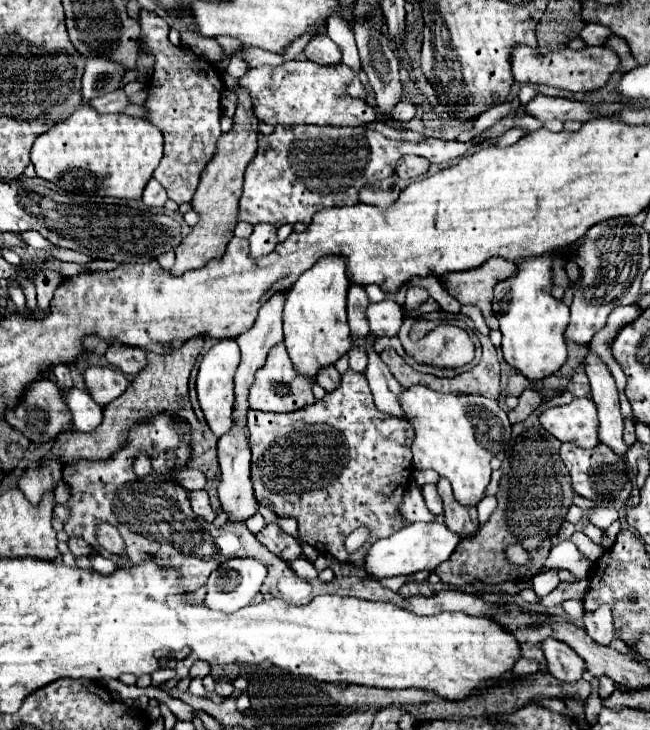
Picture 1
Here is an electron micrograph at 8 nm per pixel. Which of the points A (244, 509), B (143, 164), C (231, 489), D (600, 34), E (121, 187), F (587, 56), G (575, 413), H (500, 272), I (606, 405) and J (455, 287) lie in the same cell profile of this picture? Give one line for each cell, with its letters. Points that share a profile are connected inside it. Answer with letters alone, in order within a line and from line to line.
A C
B E
D
F
G
H J
I

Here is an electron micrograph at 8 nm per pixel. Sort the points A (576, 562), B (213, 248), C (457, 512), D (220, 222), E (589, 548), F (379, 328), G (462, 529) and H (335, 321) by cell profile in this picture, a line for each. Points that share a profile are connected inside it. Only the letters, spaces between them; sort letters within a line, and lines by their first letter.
A
B D
C G
E
F
H

